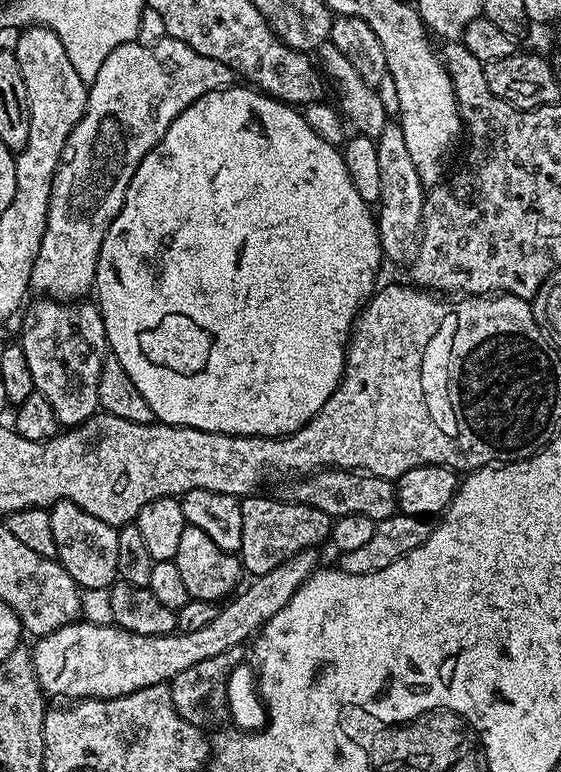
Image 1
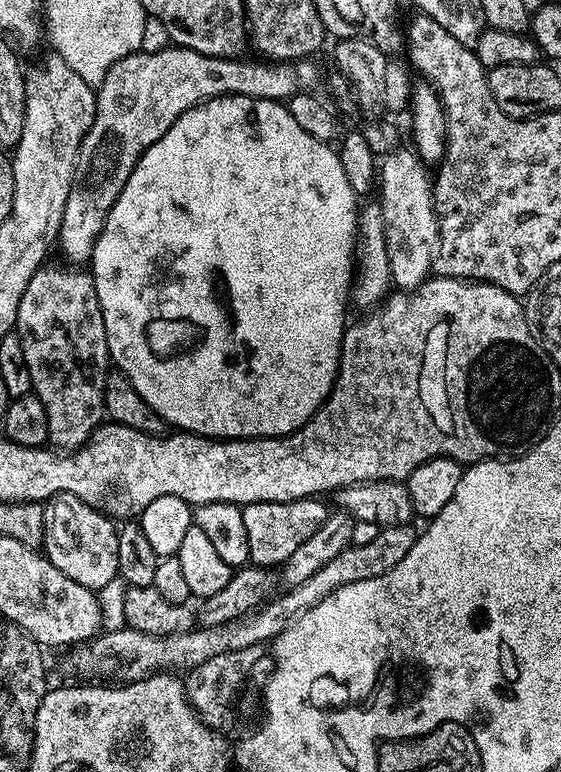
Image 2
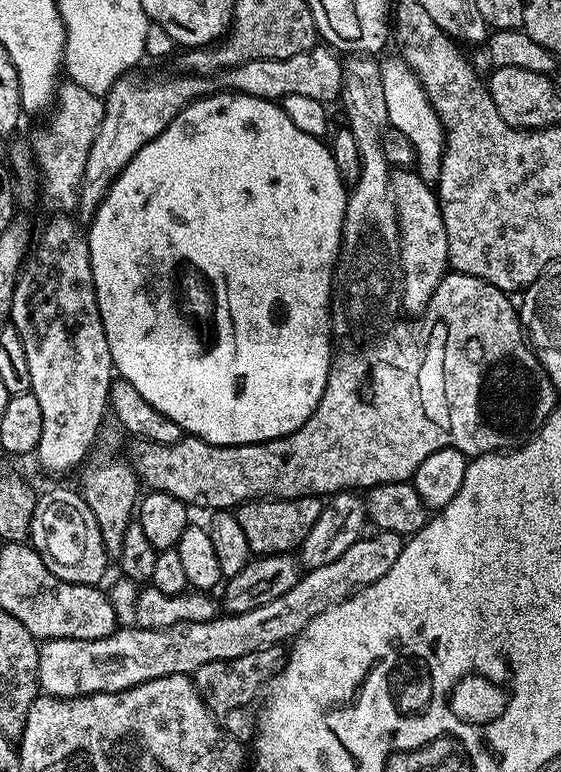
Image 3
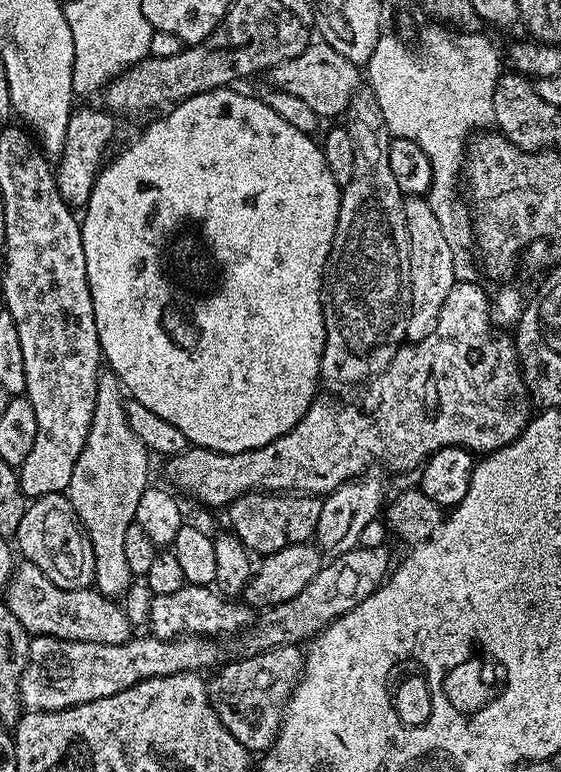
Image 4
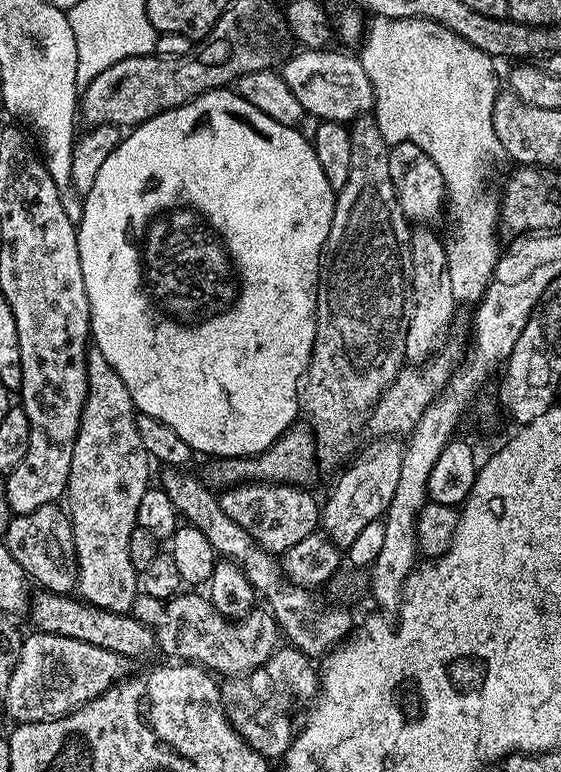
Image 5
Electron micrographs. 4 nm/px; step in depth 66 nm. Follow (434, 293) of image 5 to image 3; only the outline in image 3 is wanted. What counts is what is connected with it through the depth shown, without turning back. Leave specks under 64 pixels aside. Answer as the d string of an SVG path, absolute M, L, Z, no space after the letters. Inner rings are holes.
M415 170L393 171L392 201L396 207L400 231L402 308L405 313L408 311L408 314L419 314L428 307L434 290L438 290L438 284L450 268L446 226L433 185L427 184Z

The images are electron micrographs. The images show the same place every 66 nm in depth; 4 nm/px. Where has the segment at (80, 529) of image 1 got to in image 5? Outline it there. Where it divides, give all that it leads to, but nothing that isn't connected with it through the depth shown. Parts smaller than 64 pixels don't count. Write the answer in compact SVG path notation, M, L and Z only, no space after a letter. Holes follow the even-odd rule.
M59 503L38 506L30 514L13 516L2 533L2 542L10 550L14 562L22 566L29 581L36 580L45 592L68 594L76 587L76 547L71 519Z

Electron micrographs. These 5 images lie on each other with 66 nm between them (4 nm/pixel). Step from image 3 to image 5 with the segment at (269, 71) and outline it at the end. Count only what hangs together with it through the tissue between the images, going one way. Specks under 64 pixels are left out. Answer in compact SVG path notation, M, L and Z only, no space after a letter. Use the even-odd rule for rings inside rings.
M323 48L297 51L284 61L282 75L286 86L293 91L309 117L316 116L317 121L333 120L347 125L357 116L373 111L376 95L359 59L355 55L347 56L344 52L332 51Z

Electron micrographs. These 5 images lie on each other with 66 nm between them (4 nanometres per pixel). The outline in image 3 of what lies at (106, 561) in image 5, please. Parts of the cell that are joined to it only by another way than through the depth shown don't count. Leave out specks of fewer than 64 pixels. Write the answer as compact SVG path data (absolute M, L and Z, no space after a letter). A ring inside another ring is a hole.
M104 430L97 436L96 443L92 451L88 453L86 463L79 473L81 476L80 484L78 483L80 495L84 497L90 514L94 514L98 522L104 546L112 554L119 553L122 546L122 534L126 534L126 526L133 523L134 509L138 504L136 471L132 469L131 463L125 457L123 460L116 453L120 448L121 436L119 431L116 432Z

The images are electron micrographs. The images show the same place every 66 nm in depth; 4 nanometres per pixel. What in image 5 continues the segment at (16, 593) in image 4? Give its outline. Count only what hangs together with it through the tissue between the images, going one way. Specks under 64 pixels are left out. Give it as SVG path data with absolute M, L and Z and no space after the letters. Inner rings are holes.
M36 590L30 596L30 613L32 612L32 628L41 632L49 632L55 636L74 638L78 642L93 644L99 648L108 648L114 654L122 654L129 658L148 656L157 651L156 633L147 624L127 612L111 612L91 607L79 599L59 592Z

